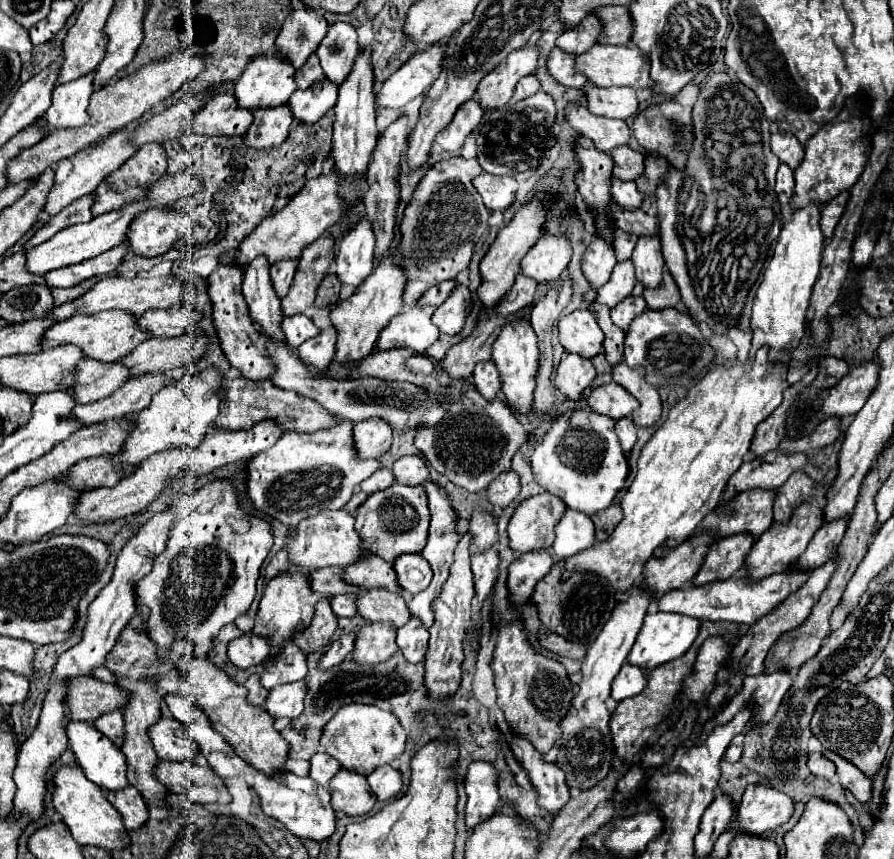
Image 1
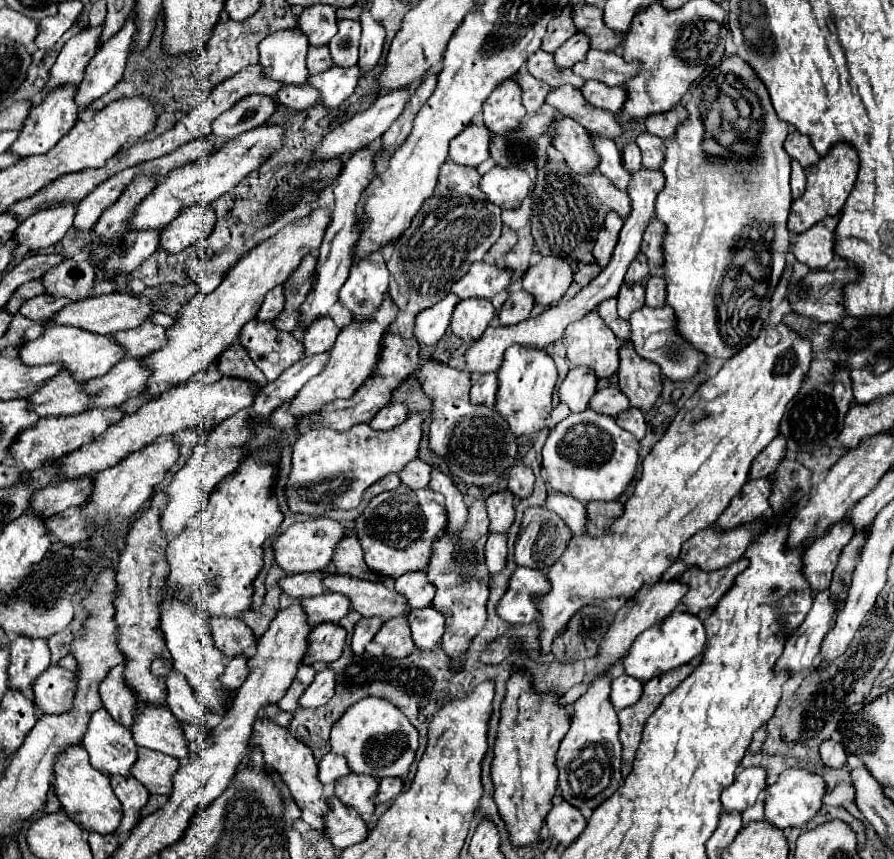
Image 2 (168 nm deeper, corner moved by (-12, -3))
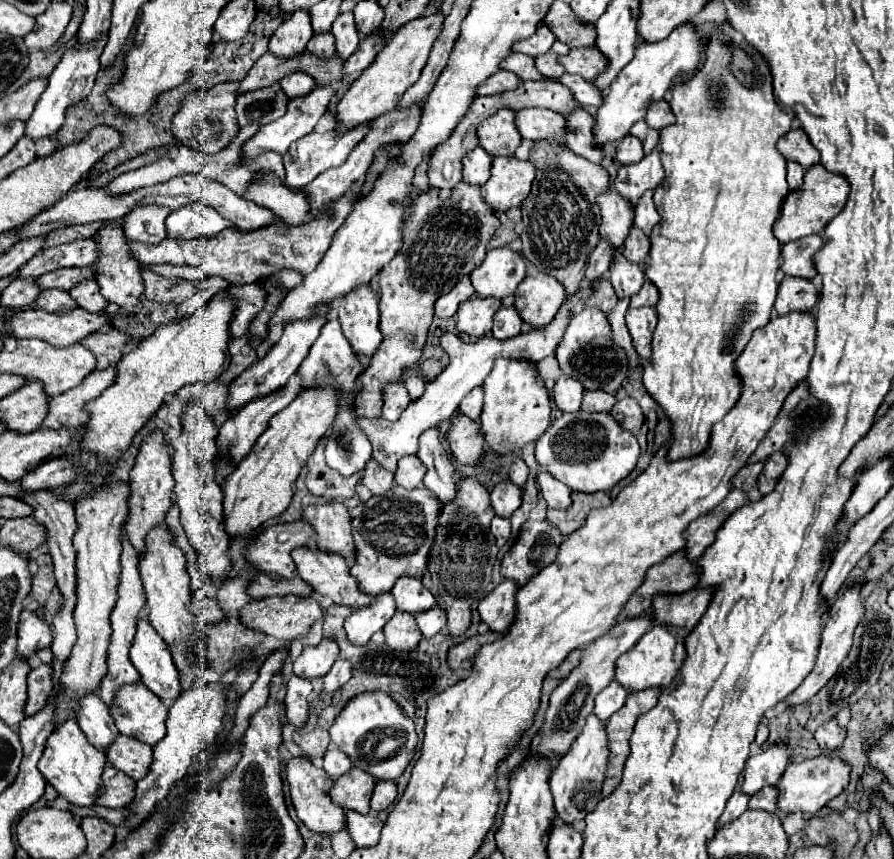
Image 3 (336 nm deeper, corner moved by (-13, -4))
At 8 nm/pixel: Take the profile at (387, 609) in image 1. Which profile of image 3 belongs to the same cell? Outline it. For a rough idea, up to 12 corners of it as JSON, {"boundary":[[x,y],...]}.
{"boundary":[[296,548],[302,580],[336,604],[362,608],[358,588],[340,554]]}

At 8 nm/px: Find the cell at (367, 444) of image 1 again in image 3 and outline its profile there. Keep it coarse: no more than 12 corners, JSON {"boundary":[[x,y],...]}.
{"boundary":[[402,382],[386,384],[382,416],[398,420],[410,404]]}

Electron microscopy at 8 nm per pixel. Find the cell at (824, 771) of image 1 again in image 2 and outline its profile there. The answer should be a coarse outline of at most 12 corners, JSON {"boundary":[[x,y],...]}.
{"boundary":[[835,739],[821,743],[821,761],[825,767],[845,765],[843,745]]}

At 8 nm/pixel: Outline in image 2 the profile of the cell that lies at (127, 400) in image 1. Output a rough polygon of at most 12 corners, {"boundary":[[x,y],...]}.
{"boundary":[[123,407],[43,417],[9,455],[25,469],[91,443]]}

